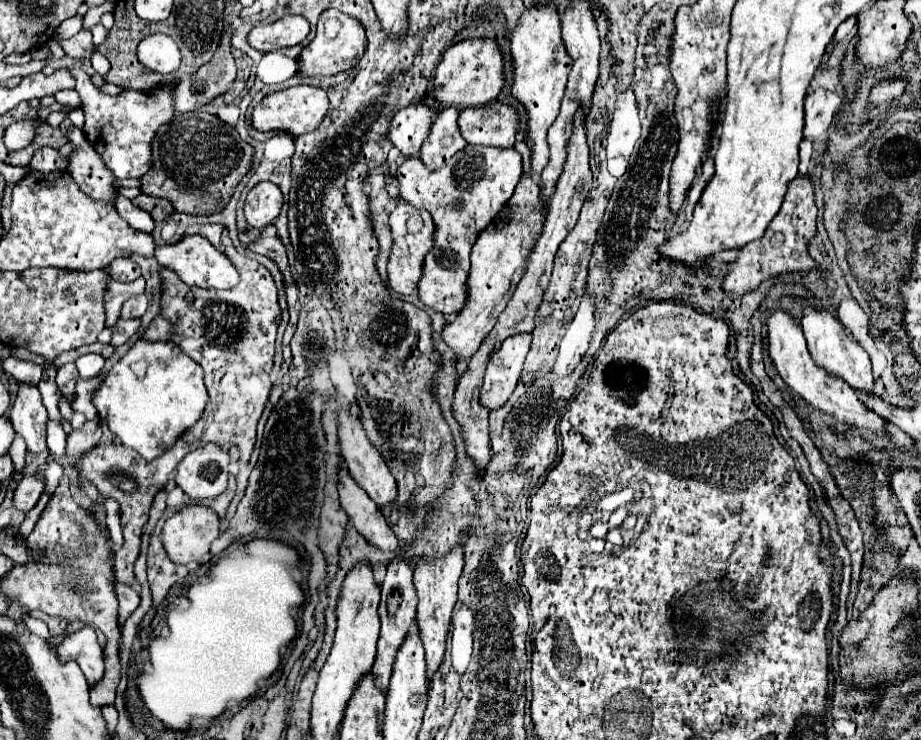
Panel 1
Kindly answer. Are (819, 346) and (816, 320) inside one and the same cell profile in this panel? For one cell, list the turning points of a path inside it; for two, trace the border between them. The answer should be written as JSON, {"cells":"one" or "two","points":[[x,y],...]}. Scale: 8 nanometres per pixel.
{"cells":"one","points":[[820,345]]}

